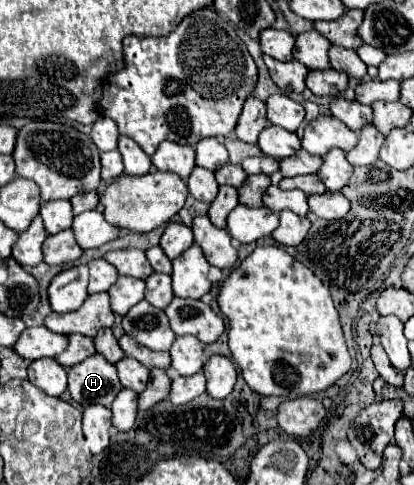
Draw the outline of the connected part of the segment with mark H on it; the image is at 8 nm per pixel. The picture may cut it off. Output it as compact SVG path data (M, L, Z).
M91 355L75 367L69 367L67 377L67 391L83 407L93 403L111 407L117 391L121 389L115 365L107 363L101 355Z

